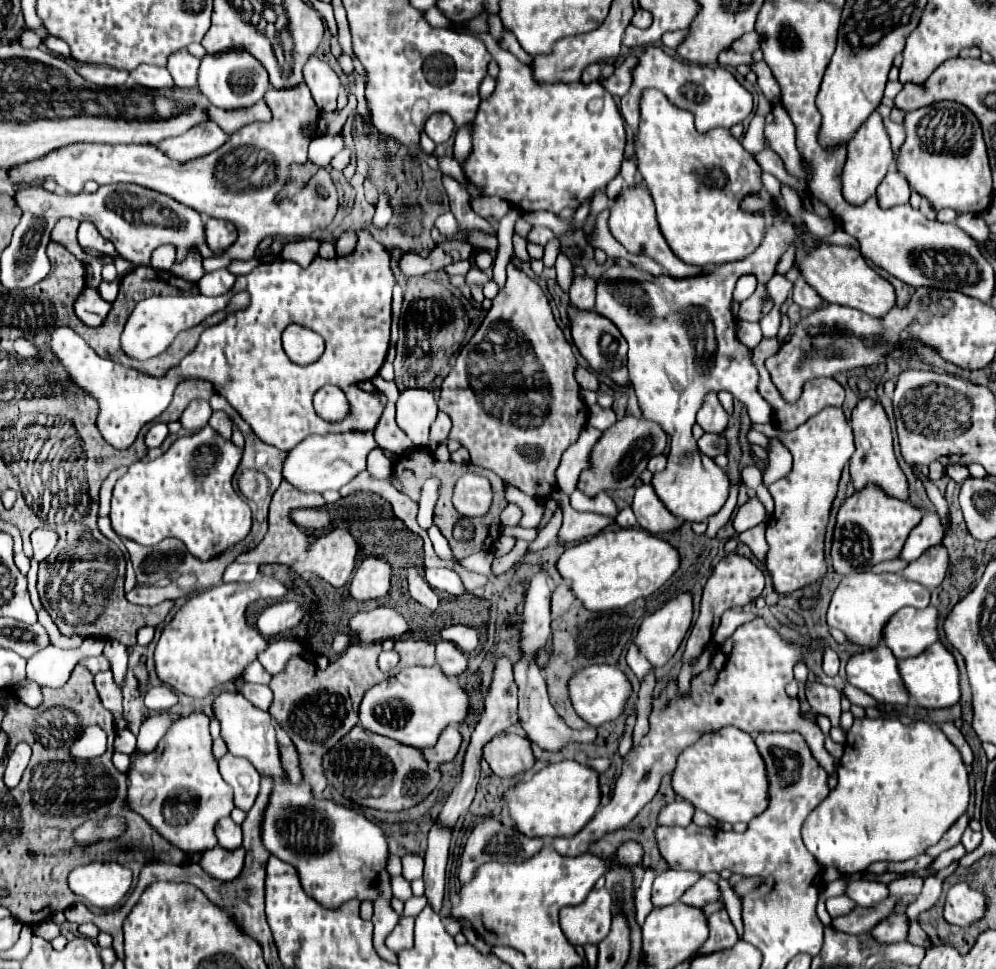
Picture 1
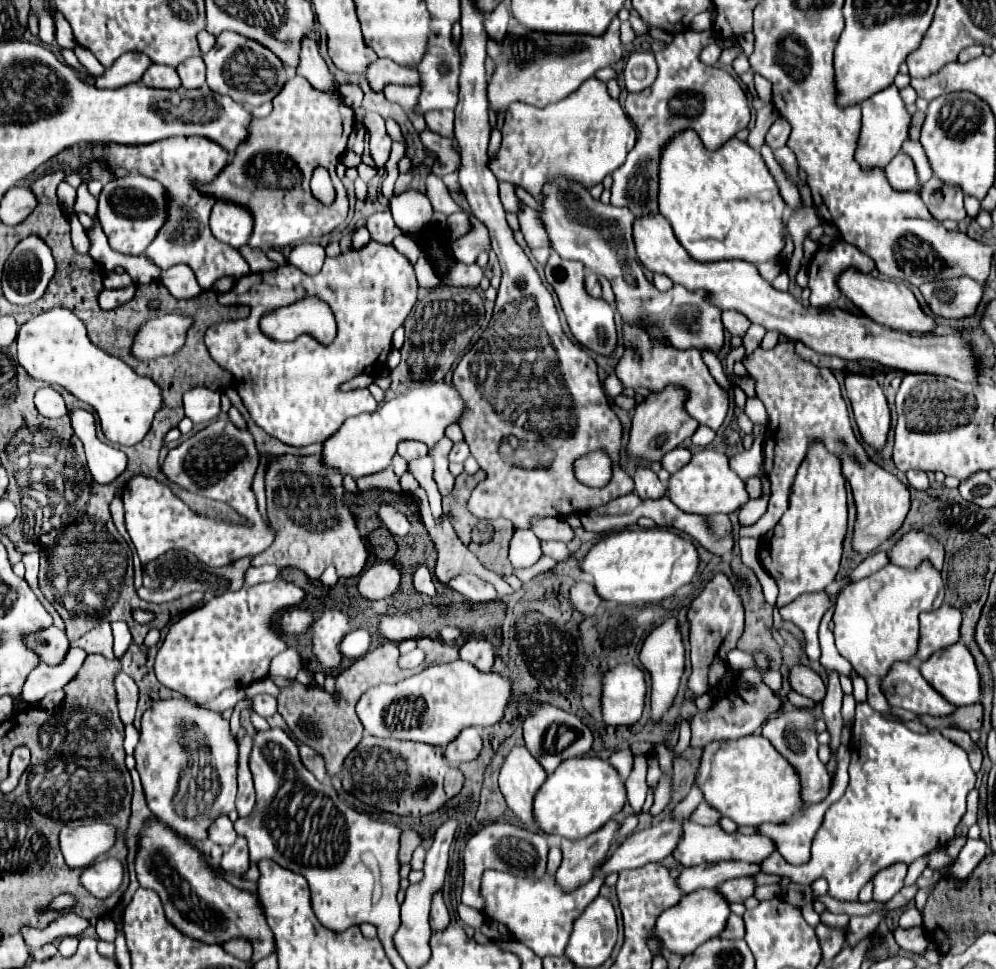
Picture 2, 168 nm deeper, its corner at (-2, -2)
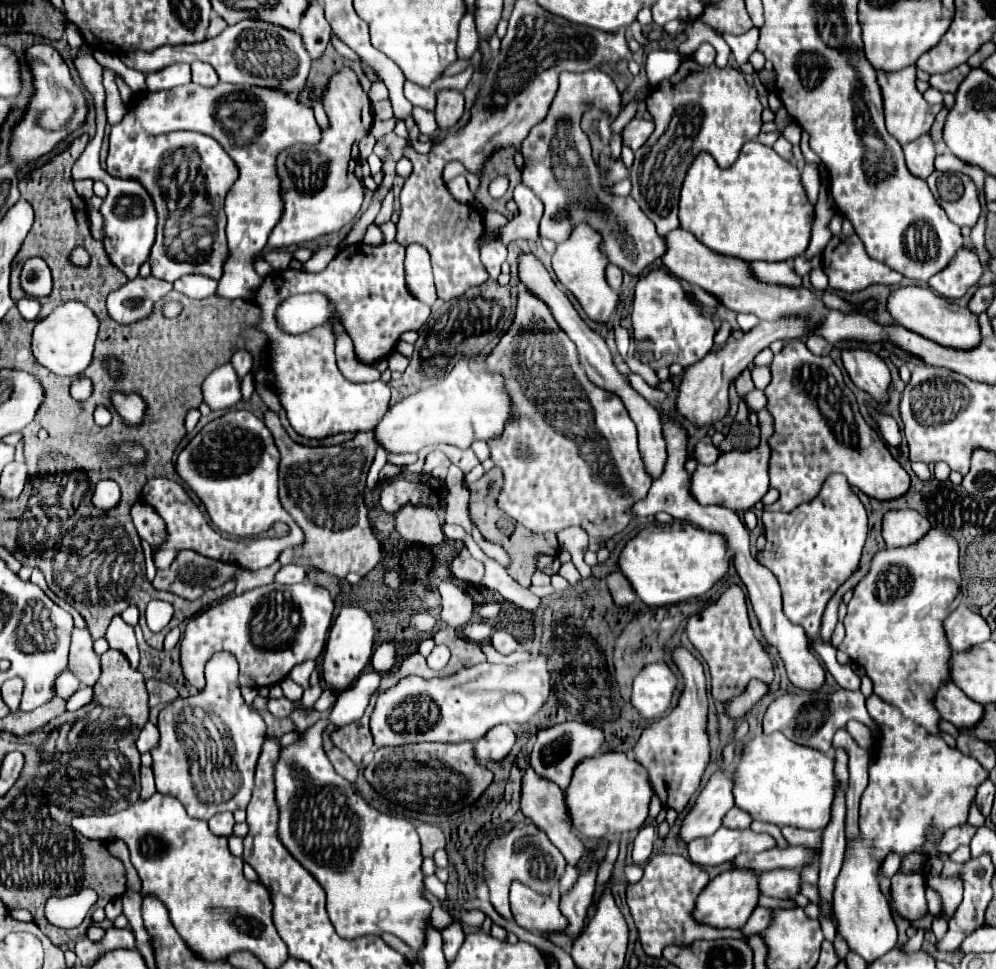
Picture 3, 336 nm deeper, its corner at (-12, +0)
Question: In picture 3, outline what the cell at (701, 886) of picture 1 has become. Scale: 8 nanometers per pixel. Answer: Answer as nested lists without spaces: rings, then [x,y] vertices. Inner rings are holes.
[[[774,869],[762,873],[762,895],[790,899],[800,895],[800,871],[798,869]]]

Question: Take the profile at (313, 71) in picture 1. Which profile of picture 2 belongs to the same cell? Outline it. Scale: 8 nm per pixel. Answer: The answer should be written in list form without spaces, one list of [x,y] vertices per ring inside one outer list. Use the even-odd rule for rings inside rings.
[[[304,39],[304,47],[300,53],[300,67],[296,71],[298,75],[306,77],[308,83],[312,83],[314,89],[318,91],[336,91],[336,77],[330,73],[326,61],[318,53],[318,43],[316,39]]]

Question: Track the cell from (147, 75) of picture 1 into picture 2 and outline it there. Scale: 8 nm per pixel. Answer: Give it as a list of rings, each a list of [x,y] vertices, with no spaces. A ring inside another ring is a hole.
[[[150,65],[148,71],[142,75],[142,83],[156,89],[176,89],[180,87],[180,77],[174,67]]]

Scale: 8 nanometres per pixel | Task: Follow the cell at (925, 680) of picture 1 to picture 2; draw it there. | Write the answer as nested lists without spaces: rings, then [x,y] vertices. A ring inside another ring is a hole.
[[[954,643],[944,651],[936,651],[930,659],[920,663],[918,669],[948,703],[956,707],[978,703],[980,679],[964,643]]]

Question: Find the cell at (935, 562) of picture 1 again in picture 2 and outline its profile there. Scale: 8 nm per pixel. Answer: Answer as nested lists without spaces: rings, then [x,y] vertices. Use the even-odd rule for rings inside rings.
[[[910,531],[892,547],[890,561],[910,571],[918,569],[924,561],[928,561],[936,571],[942,571],[944,547],[934,537],[922,531]]]

